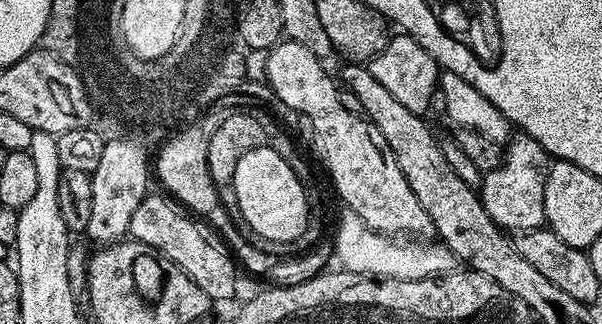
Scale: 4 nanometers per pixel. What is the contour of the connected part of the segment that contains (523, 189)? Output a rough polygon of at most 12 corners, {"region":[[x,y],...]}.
{"region":[[516,133],[478,188],[508,233],[545,226],[546,153]]}

